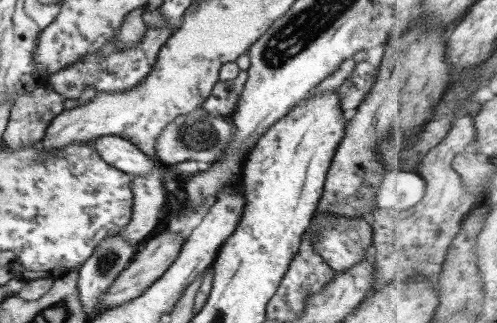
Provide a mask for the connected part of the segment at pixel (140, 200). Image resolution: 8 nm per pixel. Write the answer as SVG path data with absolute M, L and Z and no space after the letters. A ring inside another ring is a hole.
M163 165L143 176L131 175L133 198L133 216L122 230L120 237L130 242L131 250L137 253L147 236L155 230L159 211L165 202L166 190L161 184Z

